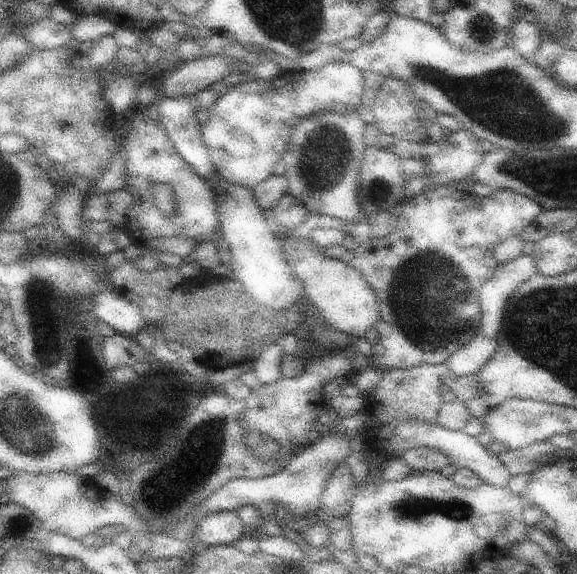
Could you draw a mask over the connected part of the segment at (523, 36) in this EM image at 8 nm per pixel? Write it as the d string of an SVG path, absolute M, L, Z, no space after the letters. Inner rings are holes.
M518 16L516 22L514 22L512 32L514 34L512 34L510 44L518 50L518 54L522 58L526 58L530 64L536 64L534 58L536 58L538 48L542 46L542 40L544 40L540 26L536 22L534 24L526 22L526 20L522 20L522 16Z

